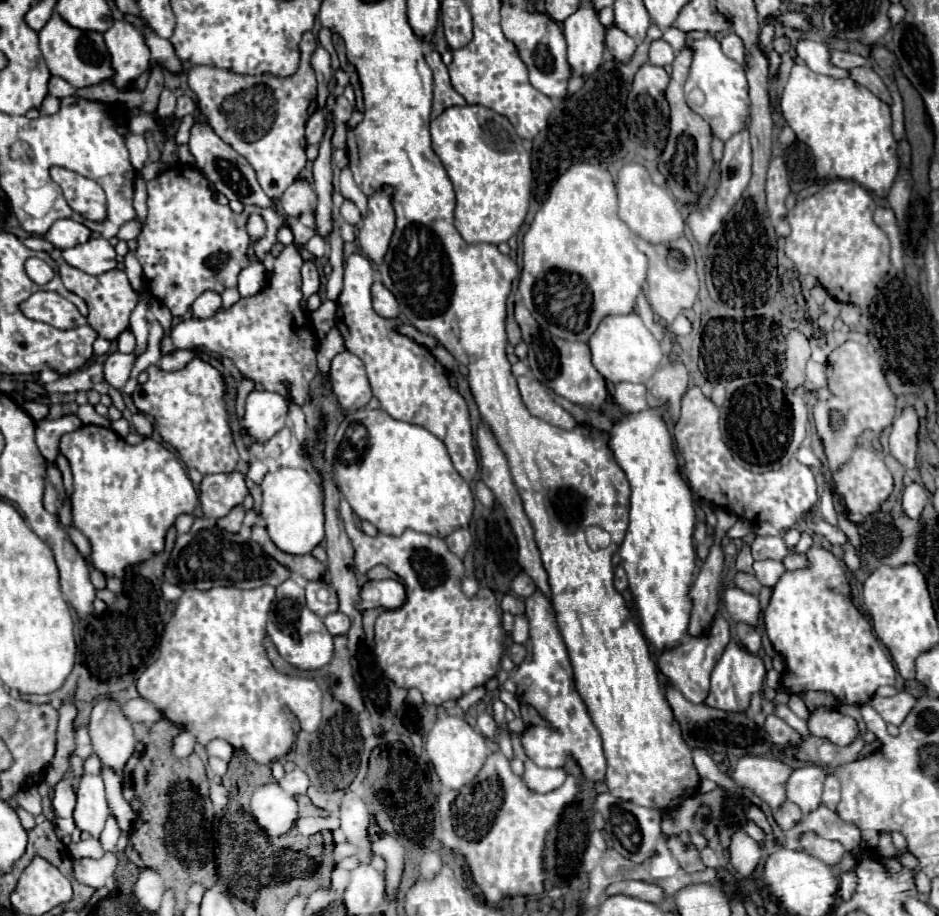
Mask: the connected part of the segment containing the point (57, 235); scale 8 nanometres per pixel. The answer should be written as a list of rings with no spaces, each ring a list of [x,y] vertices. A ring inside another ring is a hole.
[[[64,218],[64,220],[54,222],[50,226],[50,230],[44,234],[44,238],[48,242],[52,242],[56,248],[66,250],[66,248],[72,248],[72,246],[86,242],[90,238],[90,230],[80,222]]]

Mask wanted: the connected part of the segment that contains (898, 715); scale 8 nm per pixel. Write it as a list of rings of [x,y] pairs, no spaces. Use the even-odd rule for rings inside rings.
[[[898,692],[896,696],[892,698],[880,698],[880,696],[874,696],[870,702],[868,702],[874,710],[880,712],[880,716],[888,722],[888,724],[896,724],[900,726],[904,722],[904,718],[908,716],[908,712],[912,710],[912,706],[916,704],[916,698],[908,692]]]

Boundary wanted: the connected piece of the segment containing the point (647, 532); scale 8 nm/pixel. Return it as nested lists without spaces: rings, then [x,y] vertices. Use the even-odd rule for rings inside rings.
[[[666,406],[662,408],[648,408],[638,414],[628,414],[620,422],[616,422],[610,430],[610,448],[614,450],[616,462],[626,472],[632,496],[630,496],[630,526],[626,532],[626,538],[618,550],[622,558],[622,566],[628,574],[630,592],[634,596],[634,604],[638,608],[640,626],[646,636],[646,640],[658,648],[658,650],[672,650],[680,644],[680,640],[688,632],[690,612],[692,612],[692,600],[690,600],[690,586],[693,582],[693,574],[696,562],[696,548],[694,546],[694,499],[688,484],[678,472],[676,456],[672,450],[672,438],[668,432],[666,422],[662,420],[662,414],[666,412]]]

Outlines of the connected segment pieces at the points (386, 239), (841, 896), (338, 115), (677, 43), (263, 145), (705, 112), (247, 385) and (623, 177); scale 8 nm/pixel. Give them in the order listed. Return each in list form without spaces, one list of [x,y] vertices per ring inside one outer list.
[[[384,188],[382,192],[368,198],[368,214],[358,234],[358,244],[362,254],[368,256],[378,266],[386,256],[394,232],[394,208],[390,198],[392,198],[392,188]]]
[[[850,870],[850,872],[846,872],[846,874],[840,876],[838,900],[848,900],[854,890],[856,890],[856,874],[854,874],[854,870]]]
[[[338,96],[336,98],[336,104],[334,104],[334,118],[336,118],[336,122],[348,122],[350,120],[350,116],[352,116],[352,104],[344,98],[344,96]]]
[[[668,28],[664,34],[662,34],[662,40],[666,40],[674,50],[682,50],[686,46],[686,34],[680,32],[678,28]]]
[[[306,32],[300,42],[300,68],[288,78],[242,76],[214,66],[192,66],[188,72],[188,84],[198,96],[202,114],[214,132],[252,164],[262,190],[272,200],[284,194],[306,164],[304,126],[310,114],[316,112],[316,76],[310,66],[314,48],[316,36]]]
[[[706,36],[702,40],[690,40],[688,46],[694,50],[692,68],[686,80],[686,102],[688,106],[700,114],[712,128],[712,136],[720,140],[728,140],[738,130],[746,128],[748,118],[748,82],[742,64],[730,60],[724,56],[720,42],[712,36]]]
[[[242,380],[242,384],[238,386],[238,398],[236,398],[236,414],[238,414],[238,418],[242,418],[246,396],[248,396],[252,390],[254,390],[254,382],[252,382],[252,380]]]
[[[628,162],[618,170],[616,176],[616,190],[618,190],[618,216],[626,226],[642,236],[650,244],[670,244],[676,238],[684,234],[684,218],[676,206],[674,196],[662,188],[656,186],[650,178],[650,172],[638,164],[638,162]]]

